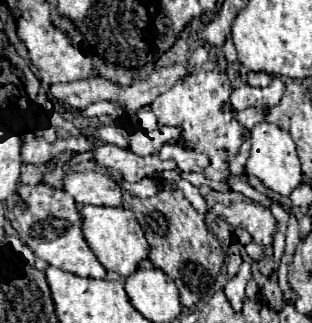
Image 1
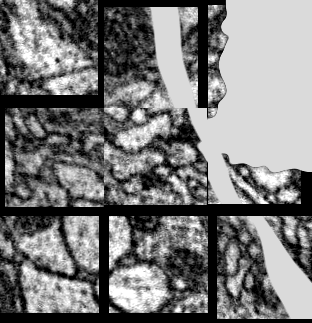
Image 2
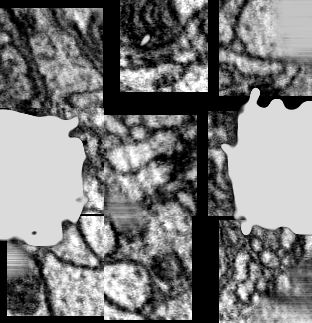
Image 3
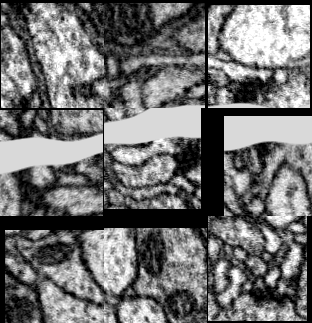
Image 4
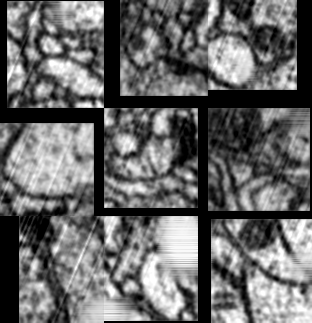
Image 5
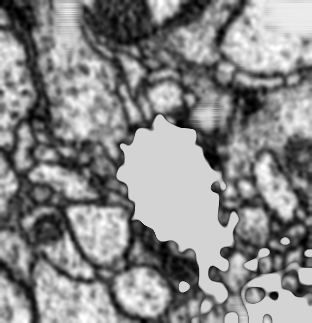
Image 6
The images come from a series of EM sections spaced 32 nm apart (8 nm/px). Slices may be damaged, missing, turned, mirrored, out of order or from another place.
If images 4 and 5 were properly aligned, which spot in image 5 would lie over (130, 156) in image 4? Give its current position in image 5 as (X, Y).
(127, 142)

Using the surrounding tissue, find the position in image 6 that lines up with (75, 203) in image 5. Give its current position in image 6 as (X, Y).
(294, 81)

